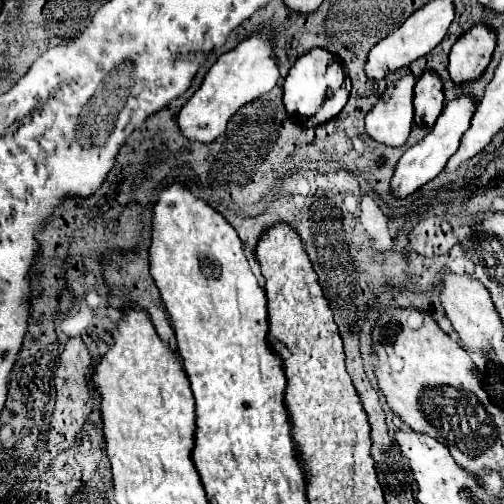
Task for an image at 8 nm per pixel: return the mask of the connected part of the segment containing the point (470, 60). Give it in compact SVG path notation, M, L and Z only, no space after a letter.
M480 22L464 32L452 46L448 70L456 84L478 78L490 64L492 52L496 48L496 32Z

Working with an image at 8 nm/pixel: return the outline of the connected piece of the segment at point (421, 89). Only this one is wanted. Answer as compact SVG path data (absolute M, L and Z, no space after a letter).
M426 70L414 86L414 122L418 126L432 128L444 106L442 78Z

